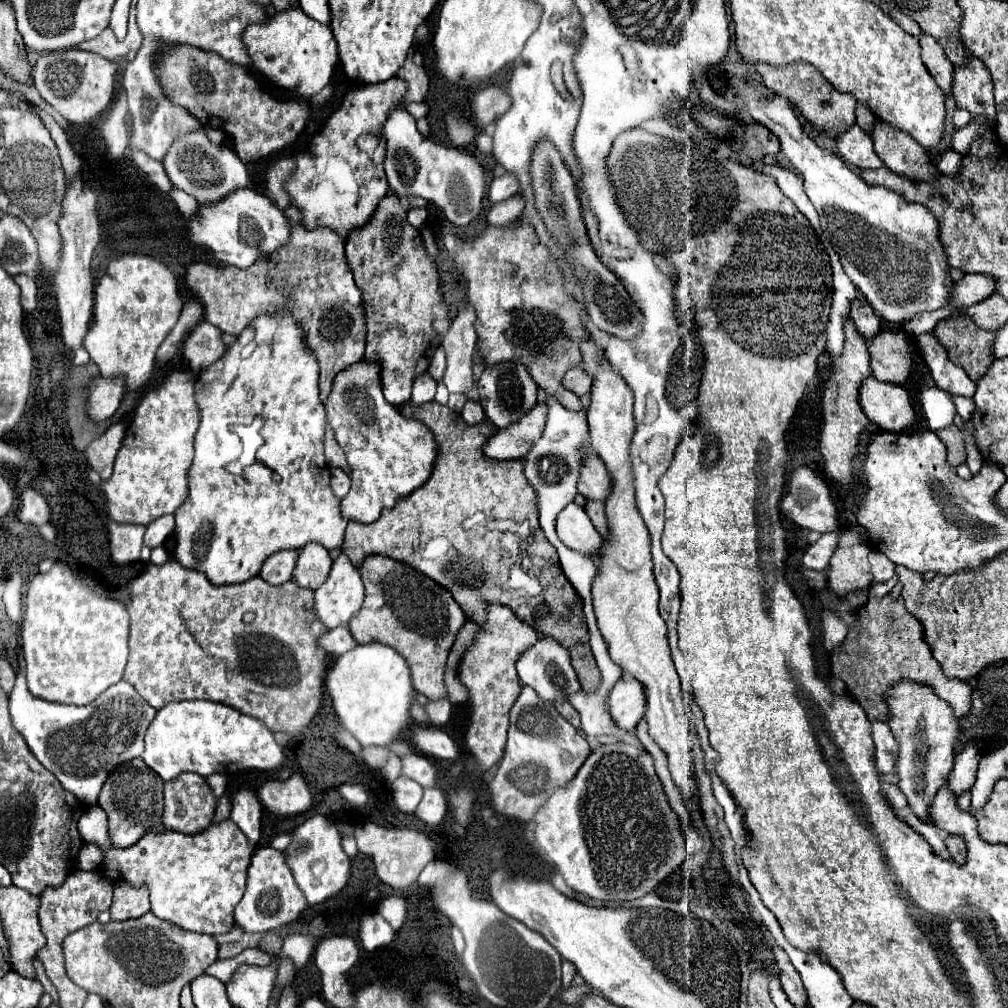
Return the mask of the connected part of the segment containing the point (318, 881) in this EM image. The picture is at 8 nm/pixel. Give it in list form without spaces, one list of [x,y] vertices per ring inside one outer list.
[[[314,814],[302,826],[296,828],[294,840],[284,850],[284,854],[288,866],[294,872],[296,884],[304,892],[310,906],[322,904],[326,900],[326,894],[332,894],[332,886],[340,886],[340,878],[348,878],[346,874],[350,874],[350,858],[340,846],[340,832],[322,814]]]

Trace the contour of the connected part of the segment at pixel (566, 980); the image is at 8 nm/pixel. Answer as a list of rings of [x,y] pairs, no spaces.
[[[564,960],[564,962],[562,962],[562,988],[564,988],[564,990],[572,986],[574,976],[576,976],[576,968],[574,968],[574,964],[568,962],[568,960]]]

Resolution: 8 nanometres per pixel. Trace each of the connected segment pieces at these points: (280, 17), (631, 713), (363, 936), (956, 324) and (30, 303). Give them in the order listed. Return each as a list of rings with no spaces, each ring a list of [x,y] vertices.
[[[296,6],[286,12],[278,12],[264,24],[250,24],[242,38],[258,72],[262,72],[274,84],[294,90],[304,98],[314,96],[330,82],[338,62],[338,48],[330,26],[316,22]]]
[[[636,678],[620,680],[610,692],[608,706],[620,728],[634,730],[646,712],[646,692],[642,682]]]
[[[379,912],[365,914],[360,919],[359,939],[368,952],[388,946],[396,932]]]
[[[966,314],[940,320],[934,328],[934,336],[946,346],[948,358],[966,370],[972,382],[978,382],[990,368],[994,330],[982,330]]]
[[[18,274],[16,278],[14,278],[14,282],[20,286],[20,290],[22,290],[22,308],[26,310],[26,312],[32,312],[34,308],[36,308],[36,304],[38,304],[38,286],[36,286],[36,282],[32,280],[32,278],[28,278],[28,276],[24,276],[24,274]]]

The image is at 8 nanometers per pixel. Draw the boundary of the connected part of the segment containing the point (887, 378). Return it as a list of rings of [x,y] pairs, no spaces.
[[[882,330],[874,340],[868,340],[868,352],[872,376],[882,382],[902,386],[916,370],[916,358],[906,332]]]

